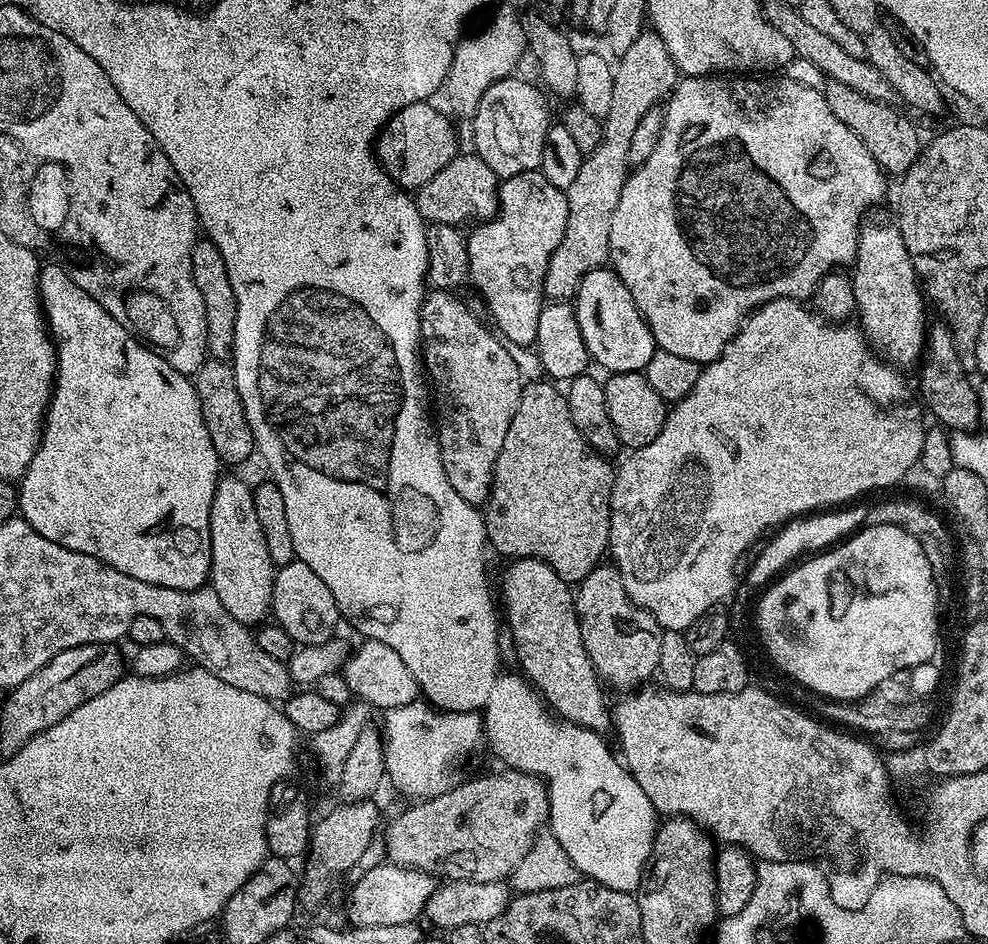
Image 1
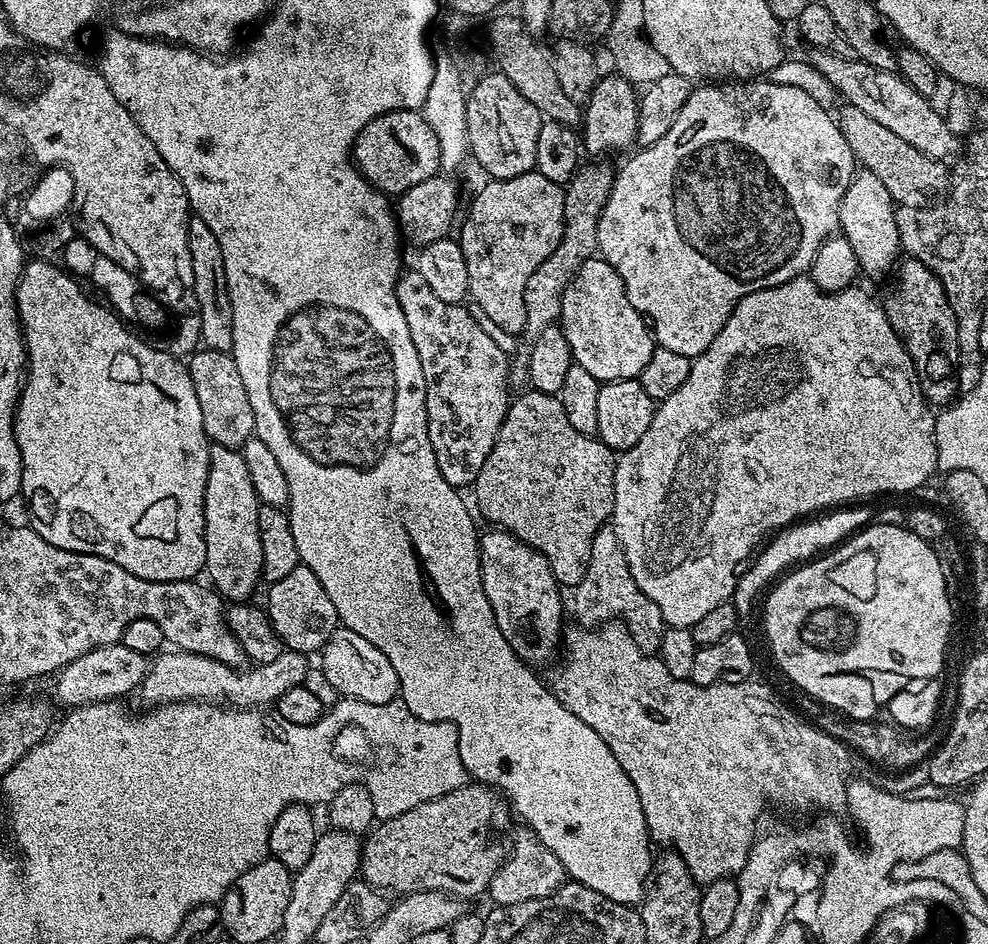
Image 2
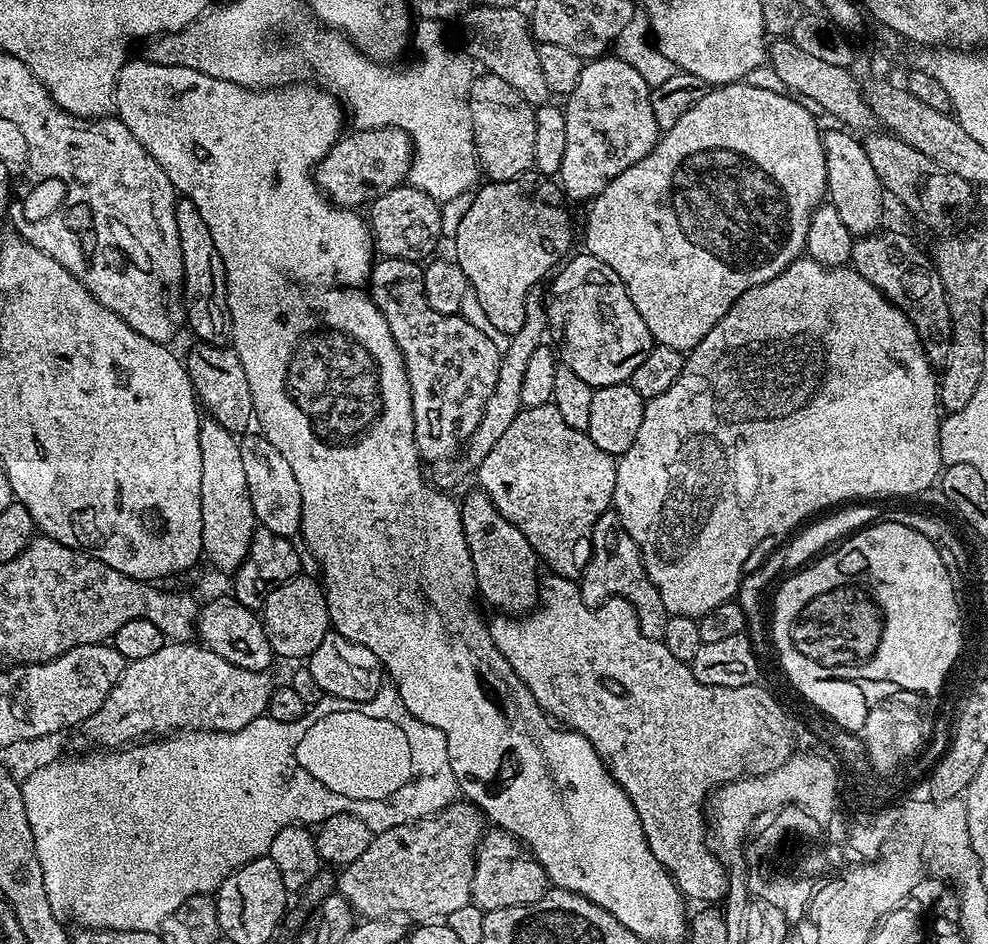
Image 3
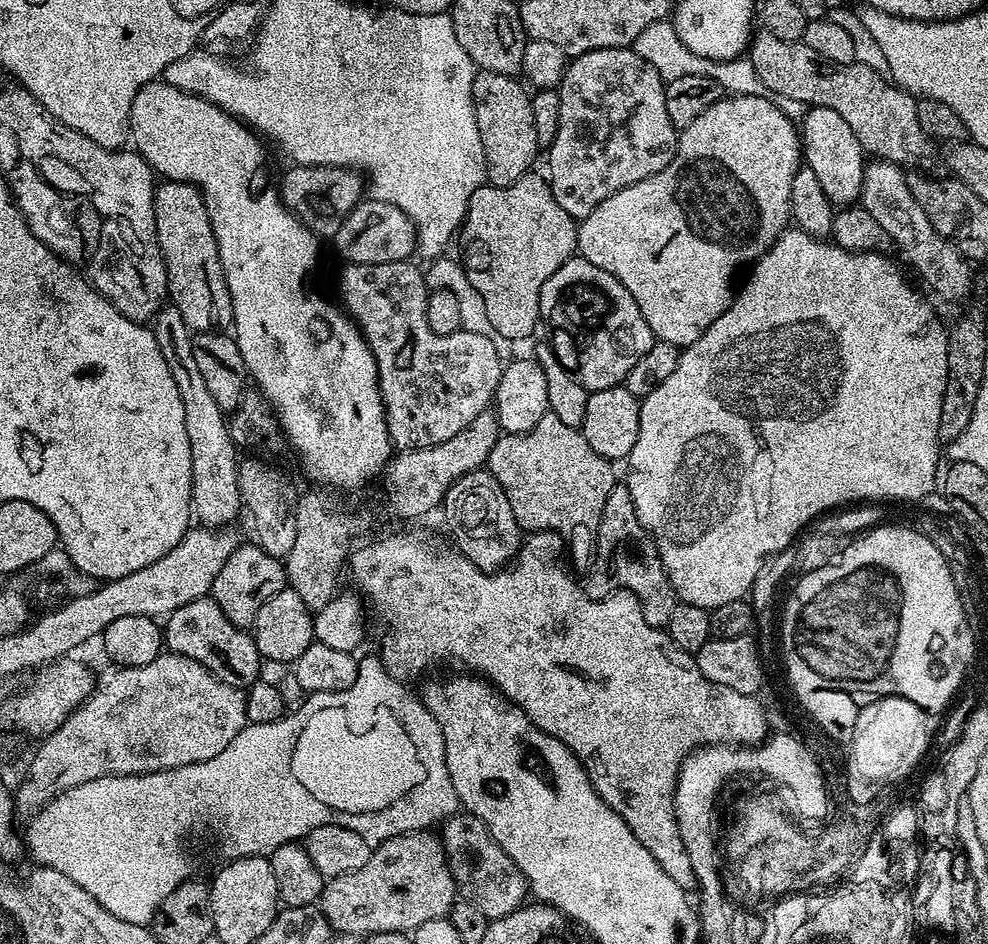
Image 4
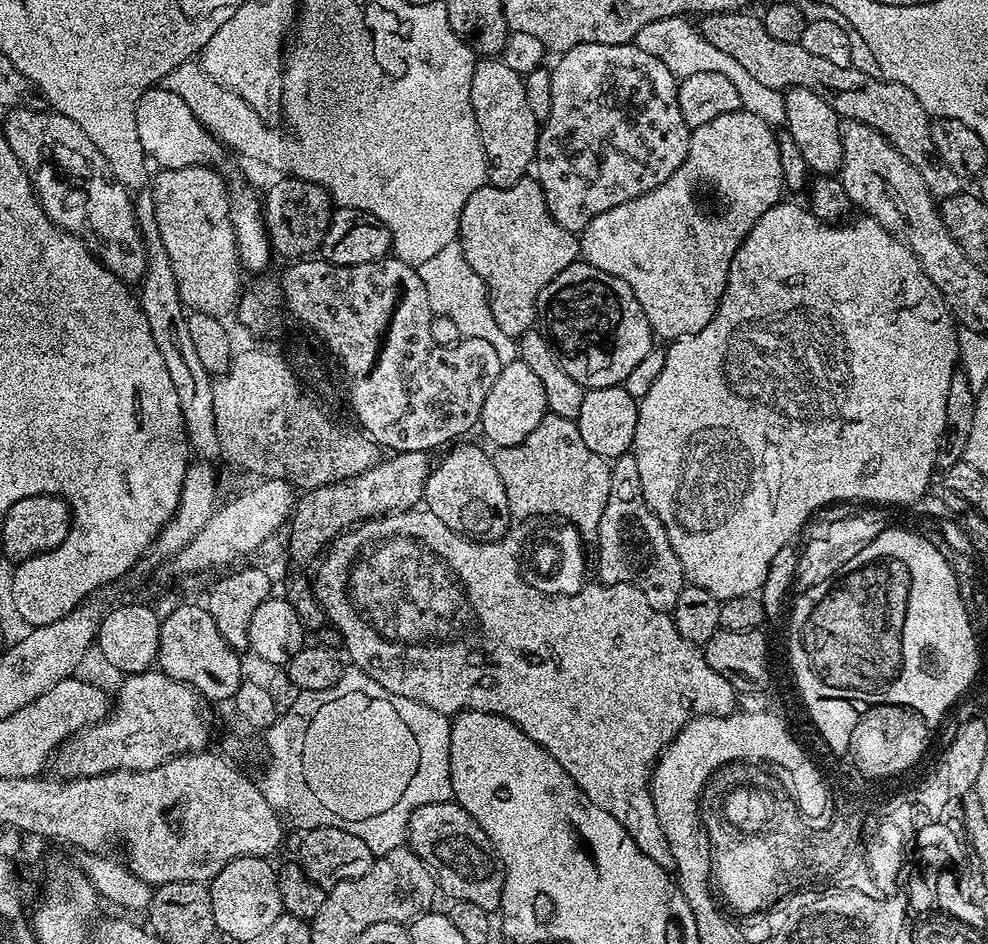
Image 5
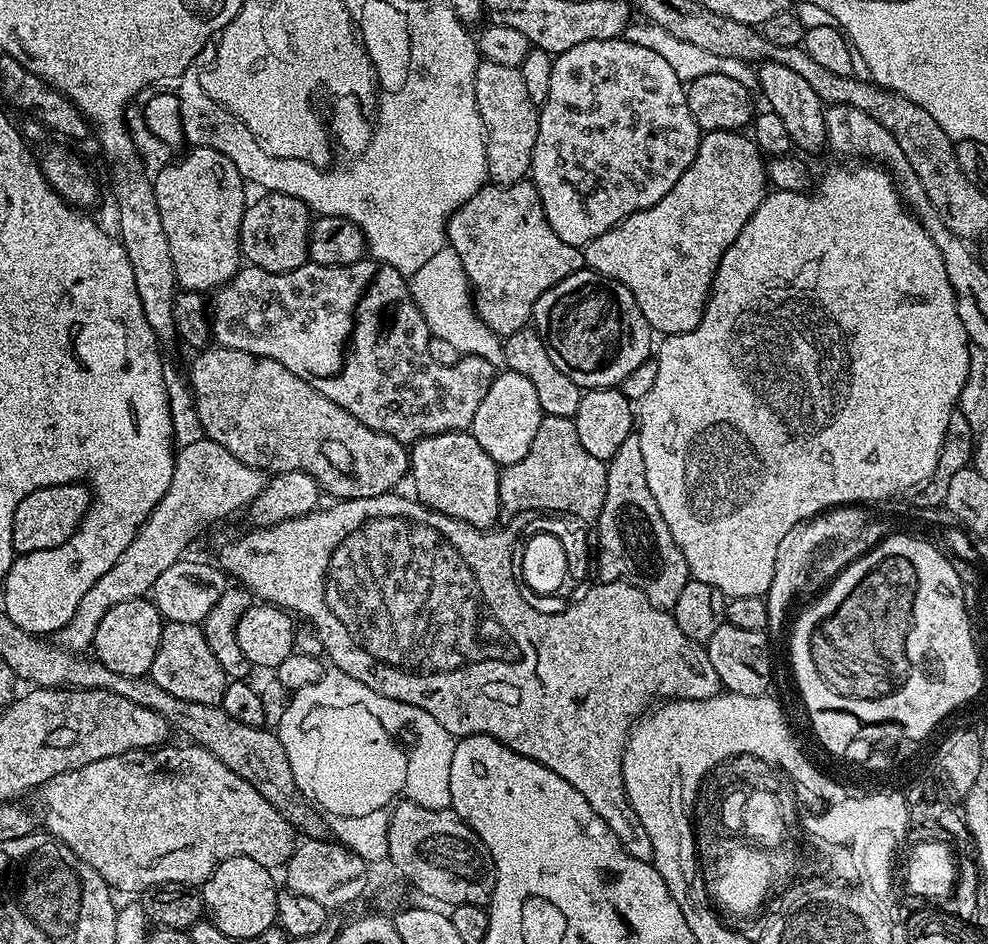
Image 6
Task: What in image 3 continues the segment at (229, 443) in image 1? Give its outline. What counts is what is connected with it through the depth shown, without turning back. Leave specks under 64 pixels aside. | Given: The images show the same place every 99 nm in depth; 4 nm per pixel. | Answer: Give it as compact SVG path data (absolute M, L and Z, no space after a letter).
M203 342L193 343L188 356L183 357L192 389L196 391L199 407L218 426L240 434L245 431L254 420L254 402L250 394L250 382L246 382L246 370L242 370L242 362L238 358L235 348L231 346L214 346Z

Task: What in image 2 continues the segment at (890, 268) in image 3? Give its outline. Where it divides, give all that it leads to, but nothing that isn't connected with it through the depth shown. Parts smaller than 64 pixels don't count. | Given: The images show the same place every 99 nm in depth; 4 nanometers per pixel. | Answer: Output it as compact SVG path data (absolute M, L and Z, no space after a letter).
M911 258L901 259L895 265L894 275L888 282L888 289L882 295L884 313L914 362L914 370L918 374L925 400L932 406L953 403L958 392L955 378L958 362L958 318L954 318L954 306L950 306L950 298L946 298L942 282L922 262Z

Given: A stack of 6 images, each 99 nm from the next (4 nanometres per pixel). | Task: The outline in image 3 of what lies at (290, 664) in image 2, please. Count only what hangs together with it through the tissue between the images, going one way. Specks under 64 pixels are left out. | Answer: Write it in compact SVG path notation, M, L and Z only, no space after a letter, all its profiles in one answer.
M175 641L147 658L129 661L114 689L102 706L84 721L82 731L87 738L104 748L120 748L143 740L169 735L175 731L233 732L267 713L270 694L276 682L268 672L243 670L219 658L218 654L196 642Z

